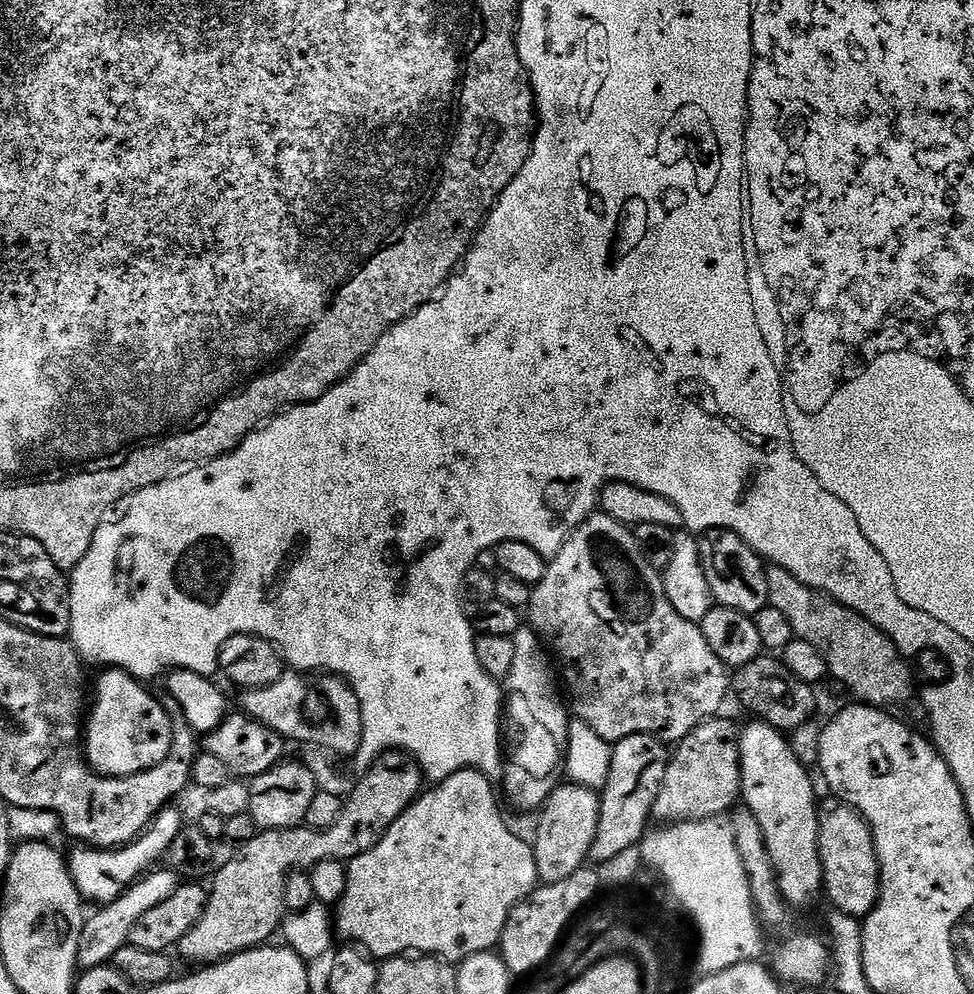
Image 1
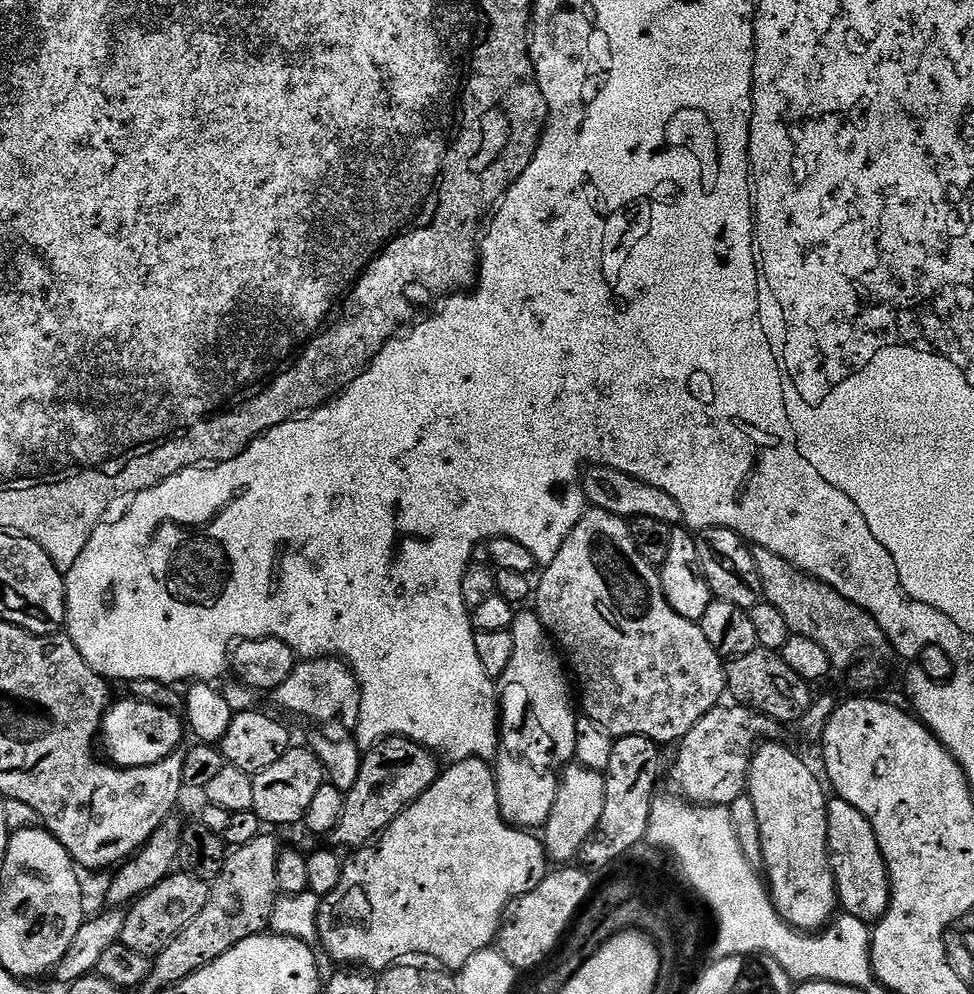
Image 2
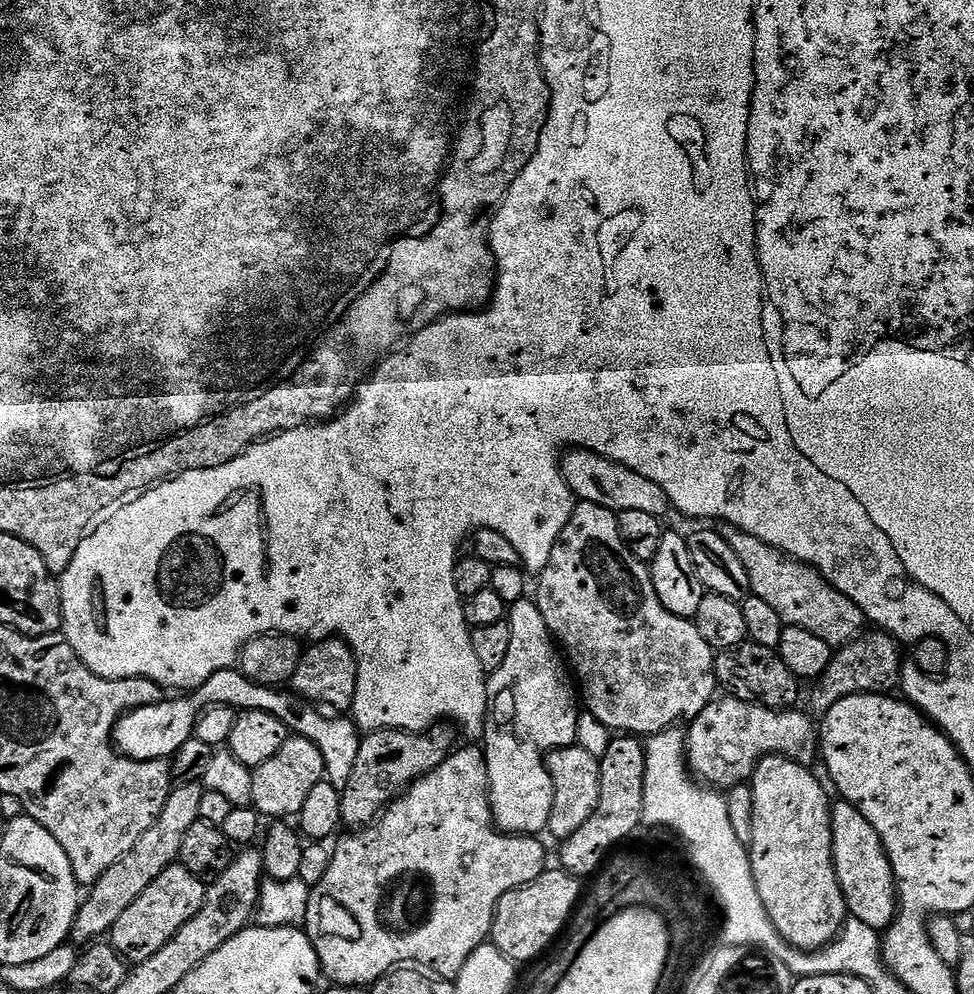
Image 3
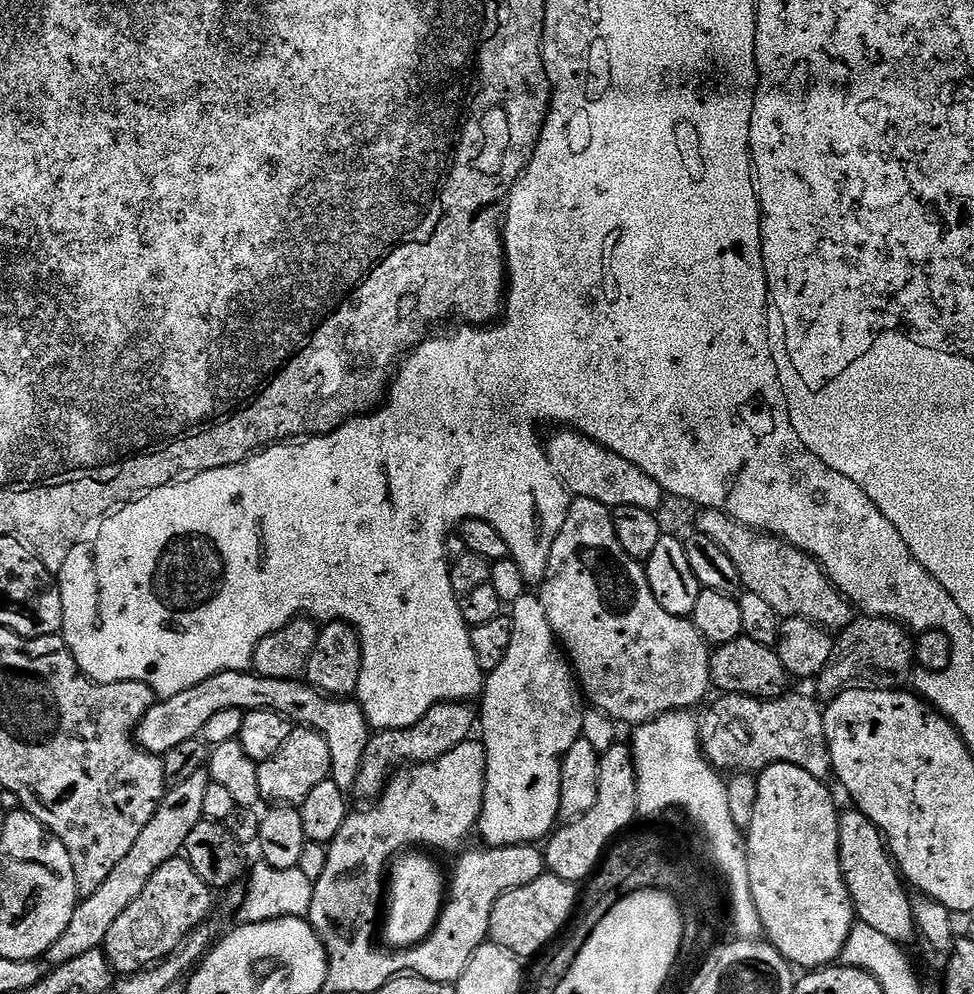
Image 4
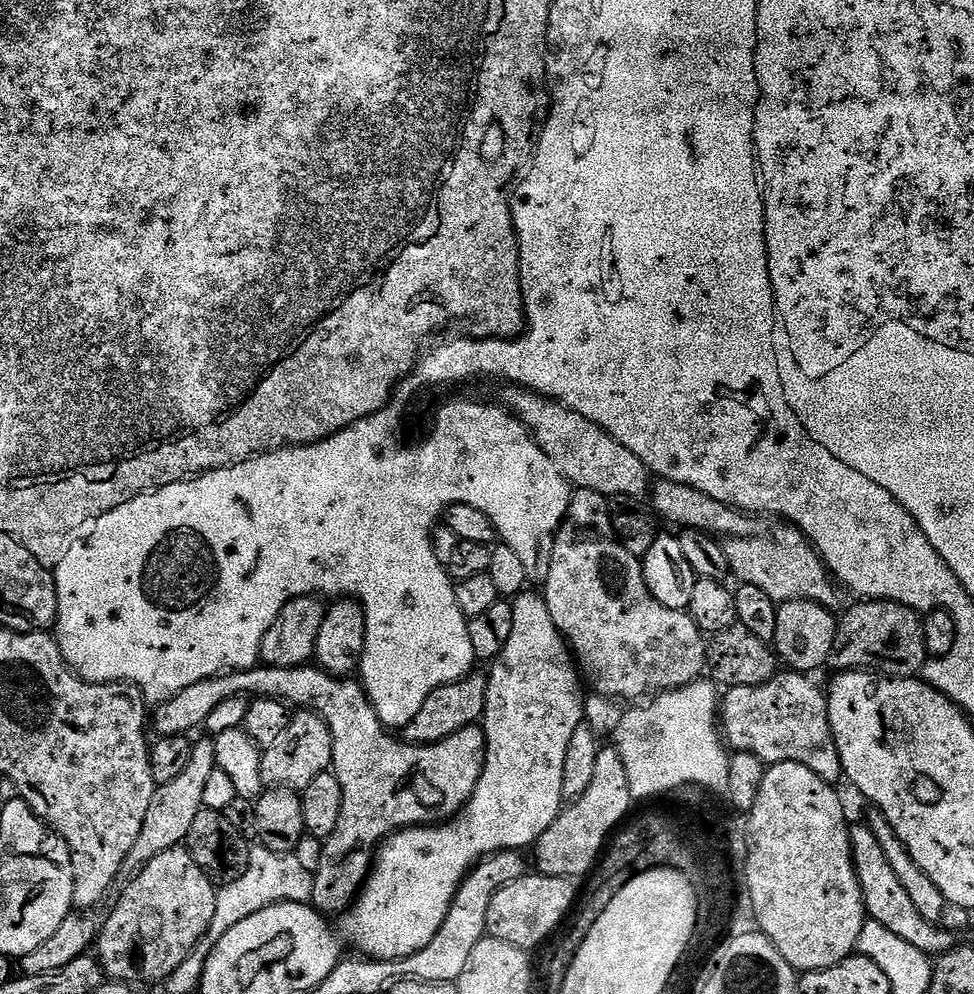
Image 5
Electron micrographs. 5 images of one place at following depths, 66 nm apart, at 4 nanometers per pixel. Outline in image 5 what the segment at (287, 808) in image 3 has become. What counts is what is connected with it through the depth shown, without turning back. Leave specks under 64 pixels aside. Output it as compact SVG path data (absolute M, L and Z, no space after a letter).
M300 710L292 716L290 726L274 742L274 746L263 749L262 782L268 788L291 788L303 790L318 778L318 774L329 771L332 767L332 735L327 722L311 710Z

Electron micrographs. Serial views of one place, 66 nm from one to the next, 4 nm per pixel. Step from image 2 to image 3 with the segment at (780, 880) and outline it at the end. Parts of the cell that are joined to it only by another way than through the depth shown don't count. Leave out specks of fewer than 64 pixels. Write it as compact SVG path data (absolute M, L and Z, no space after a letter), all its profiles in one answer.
M784 756L764 757L752 773L750 787L754 794L754 822L748 857L762 906L766 906L770 922L774 922L778 934L787 944L804 952L824 948L835 940L844 927L844 921L849 919L848 907L832 861L832 804L828 800L829 789L820 785L819 778L812 770Z

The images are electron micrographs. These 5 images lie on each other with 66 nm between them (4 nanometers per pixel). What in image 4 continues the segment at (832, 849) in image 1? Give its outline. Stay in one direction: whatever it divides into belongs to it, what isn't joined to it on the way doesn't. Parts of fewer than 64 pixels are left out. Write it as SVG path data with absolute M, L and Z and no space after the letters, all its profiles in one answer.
M852 806L849 809L849 812L841 811L838 836L840 865L844 871L848 893L852 898L852 906L856 909L859 923L874 926L874 930L886 934L886 938L903 945L904 940L917 935L909 889L896 867L896 861L893 860L878 826L870 822L870 818L865 812L861 812L859 807Z

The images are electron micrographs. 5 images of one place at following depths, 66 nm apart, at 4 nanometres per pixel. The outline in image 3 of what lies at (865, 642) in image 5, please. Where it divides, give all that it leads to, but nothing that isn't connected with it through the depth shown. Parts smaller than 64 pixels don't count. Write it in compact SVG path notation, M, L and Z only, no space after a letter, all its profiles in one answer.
M868 630L857 636L833 655L830 666L815 681L816 689L808 700L807 711L813 717L822 718L830 710L830 706L834 706L834 702L842 702L842 698L847 696L859 696L862 692L891 693L892 687L901 683L900 651L901 645L895 637L883 630Z

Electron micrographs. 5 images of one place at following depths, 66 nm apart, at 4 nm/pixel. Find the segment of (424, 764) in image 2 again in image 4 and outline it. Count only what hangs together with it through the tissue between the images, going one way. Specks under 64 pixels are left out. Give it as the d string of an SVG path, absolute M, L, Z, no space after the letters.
M450 700L443 704L435 704L414 726L389 728L369 735L368 744L364 747L364 757L356 772L355 795L360 795L364 802L375 801L384 791L397 766L405 762L436 760L442 754L454 750L454 746L470 739L477 724L478 712L471 703Z

